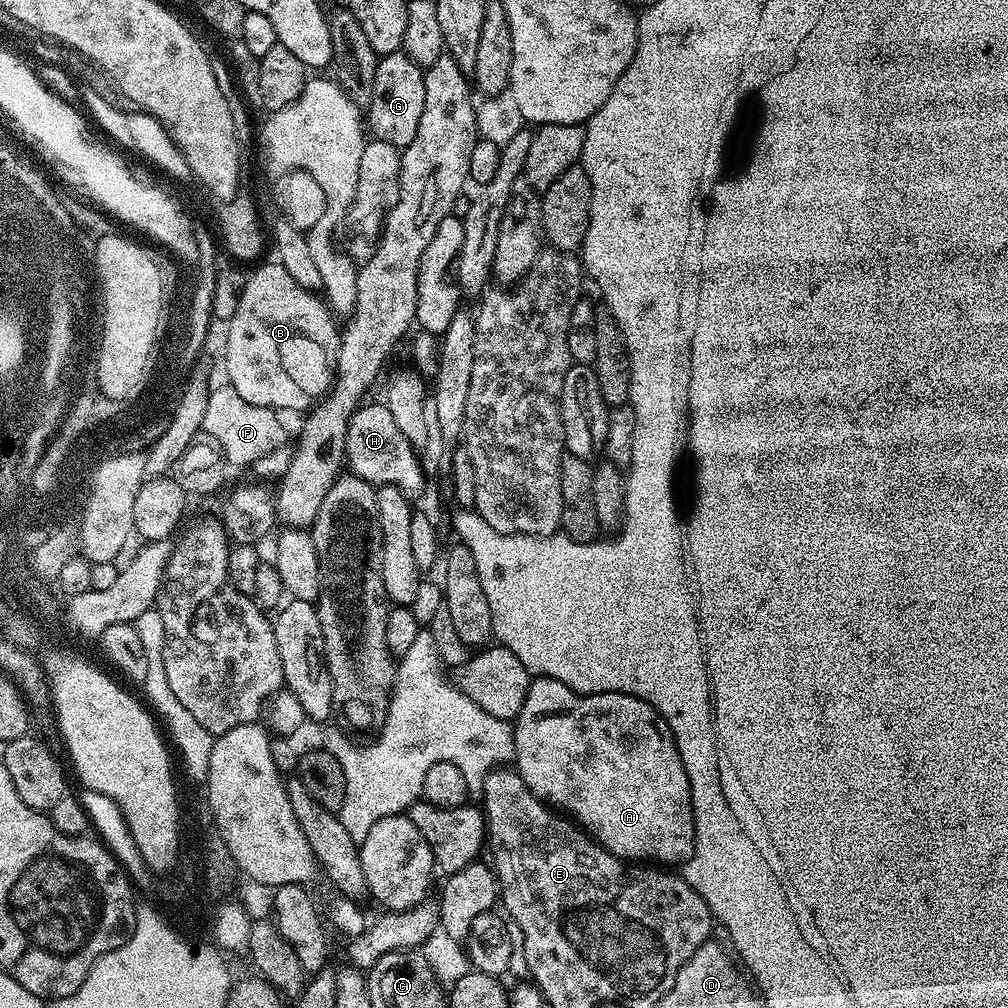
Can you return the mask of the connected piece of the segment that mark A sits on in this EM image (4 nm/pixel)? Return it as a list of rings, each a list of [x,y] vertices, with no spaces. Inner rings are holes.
[[[537,676],[528,685],[526,702],[514,721],[513,740],[516,743],[514,759],[515,771],[520,773],[522,782],[540,799],[543,804],[567,814],[579,827],[583,828],[593,840],[596,840],[608,852],[620,857],[625,862],[643,862],[648,866],[683,865],[694,854],[696,845],[696,827],[692,813],[692,795],[690,782],[686,778],[686,766],[682,766],[682,758],[678,754],[676,739],[672,737],[670,726],[658,714],[656,708],[650,707],[645,700],[637,696],[623,696],[621,692],[590,692],[581,694],[570,686],[558,682],[554,678]]]

